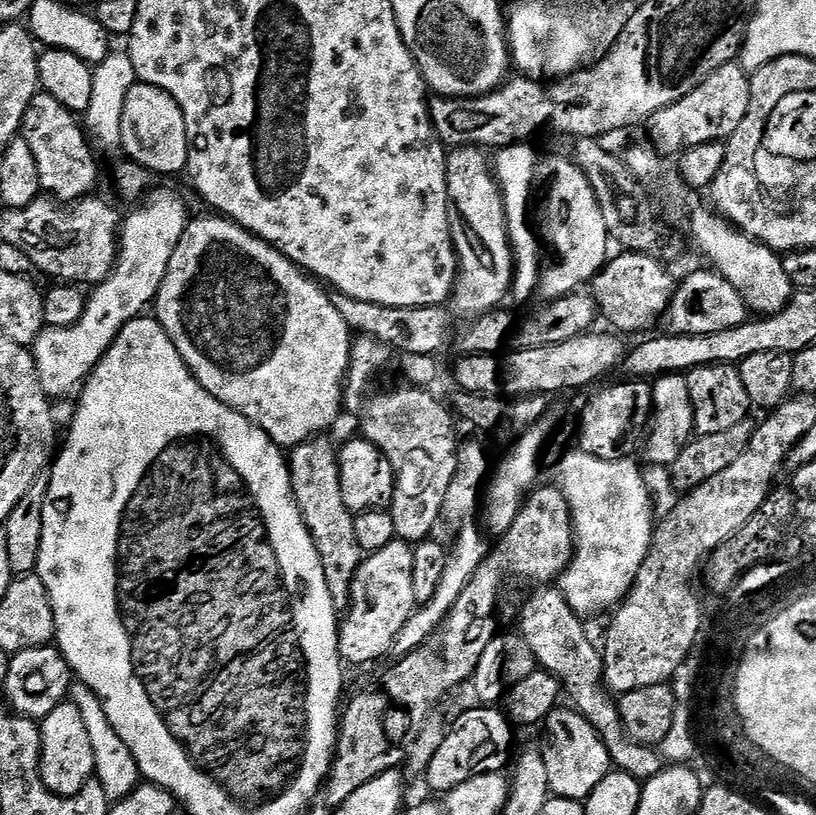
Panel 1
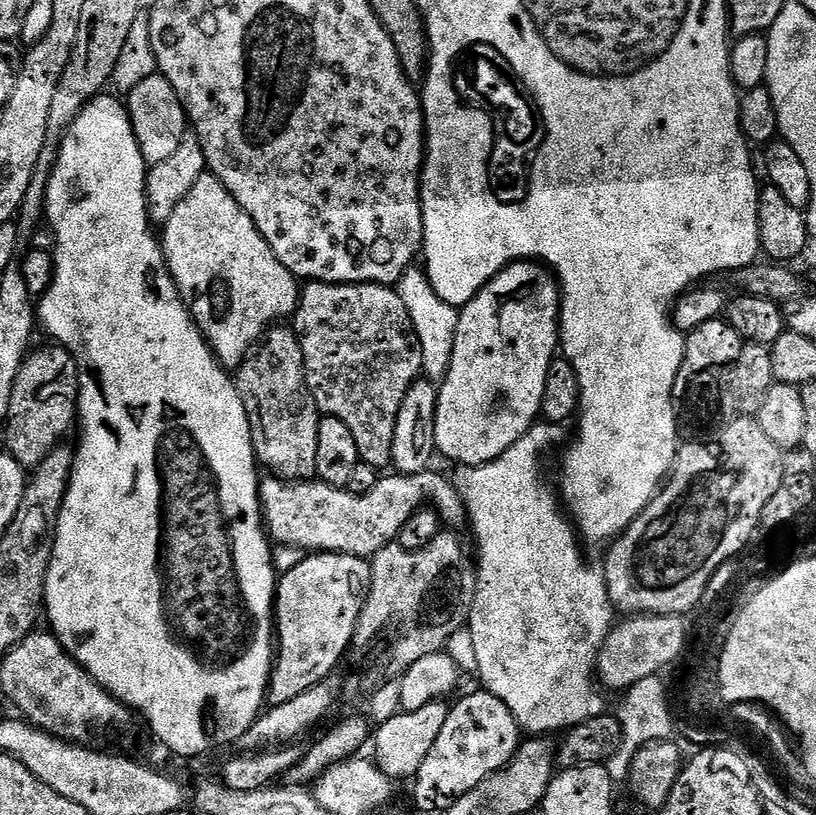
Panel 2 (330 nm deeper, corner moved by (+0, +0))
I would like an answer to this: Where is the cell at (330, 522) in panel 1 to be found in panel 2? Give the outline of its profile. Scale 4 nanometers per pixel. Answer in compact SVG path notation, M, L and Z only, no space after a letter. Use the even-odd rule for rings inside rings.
M288 326L268 329L266 339L240 365L234 379L252 427L257 461L272 471L269 473L295 482L316 476L316 439L322 413L316 407L304 377L304 355L299 335L284 327Z

